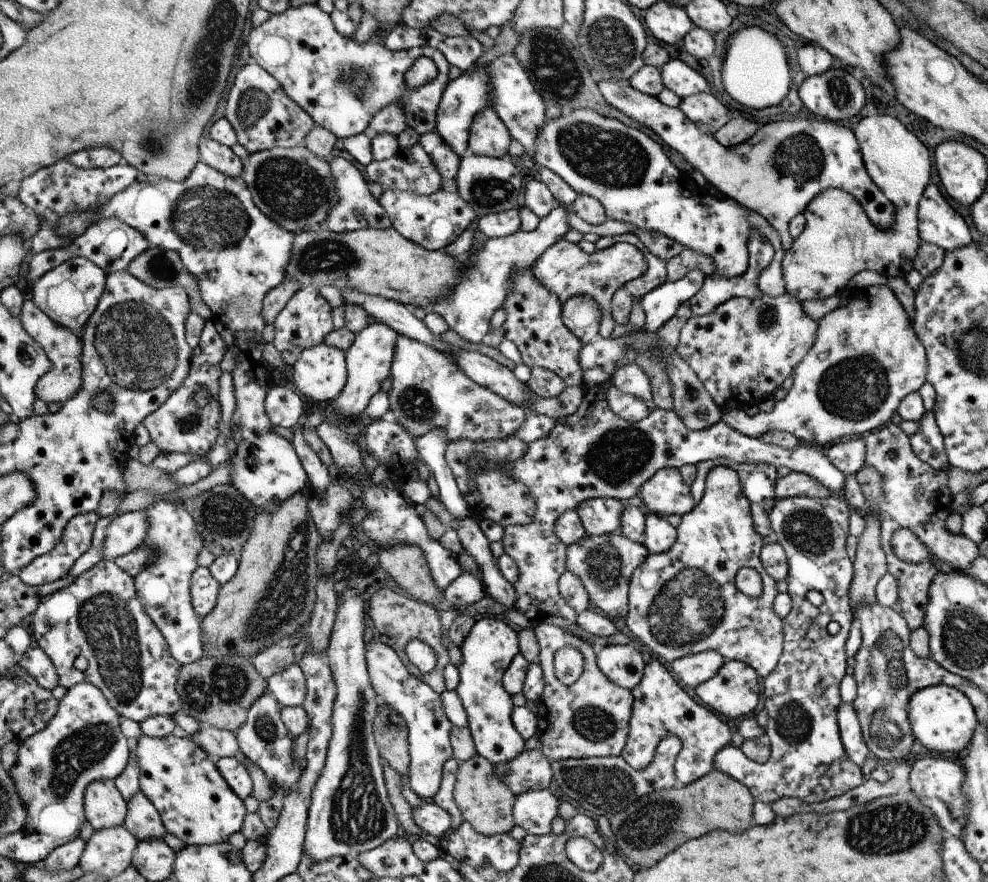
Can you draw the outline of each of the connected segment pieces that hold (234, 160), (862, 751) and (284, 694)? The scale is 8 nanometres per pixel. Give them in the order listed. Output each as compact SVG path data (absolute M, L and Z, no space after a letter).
M211 137L204 138L201 146L202 160L207 165L218 169L226 176L235 177L241 174L243 162L229 146L216 142Z
M842 703L837 710L841 741L849 759L859 767L871 756L861 734L861 724L853 703Z
M294 664L268 679L268 688L282 707L302 707L308 694L304 670Z

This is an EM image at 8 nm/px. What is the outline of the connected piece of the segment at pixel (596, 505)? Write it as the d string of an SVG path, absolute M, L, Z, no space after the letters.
M598 497L585 500L576 508L588 535L612 534L620 530L620 516L624 514L618 499Z

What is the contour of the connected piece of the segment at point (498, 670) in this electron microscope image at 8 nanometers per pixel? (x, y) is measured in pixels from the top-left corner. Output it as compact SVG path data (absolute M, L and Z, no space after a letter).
M492 616L477 617L466 640L459 648L462 664L459 684L455 691L467 714L467 727L471 730L477 753L493 765L508 763L524 752L526 738L513 723L513 696L505 688L504 674L518 655L518 634Z

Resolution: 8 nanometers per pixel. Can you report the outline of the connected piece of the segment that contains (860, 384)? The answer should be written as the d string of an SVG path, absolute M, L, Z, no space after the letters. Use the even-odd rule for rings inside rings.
M888 285L869 286L867 289L856 291L853 297L845 305L840 305L836 310L823 316L818 322L817 335L815 336L814 346L808 351L808 354L796 365L791 374L793 378L792 387L788 390L785 398L776 402L771 411L759 411L754 416L744 413L744 409L732 409L721 418L726 421L730 427L740 432L740 434L760 439L768 431L788 431L798 438L800 444L808 444L815 448L825 450L838 441L849 439L850 437L864 437L865 434L871 433L874 429L879 429L888 421L896 418L898 405L906 395L918 391L920 386L927 381L927 354L920 340L916 336L913 324L906 314L905 308L900 304L894 292Z

